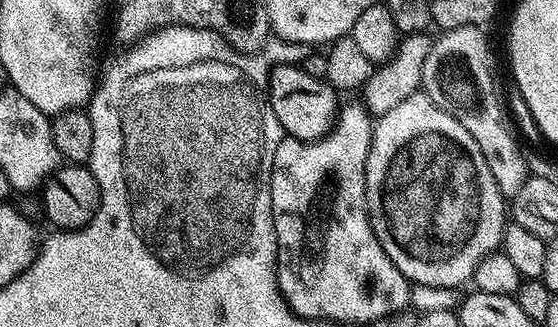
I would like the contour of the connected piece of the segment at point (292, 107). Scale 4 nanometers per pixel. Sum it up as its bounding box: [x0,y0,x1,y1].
[268,64,338,141]

